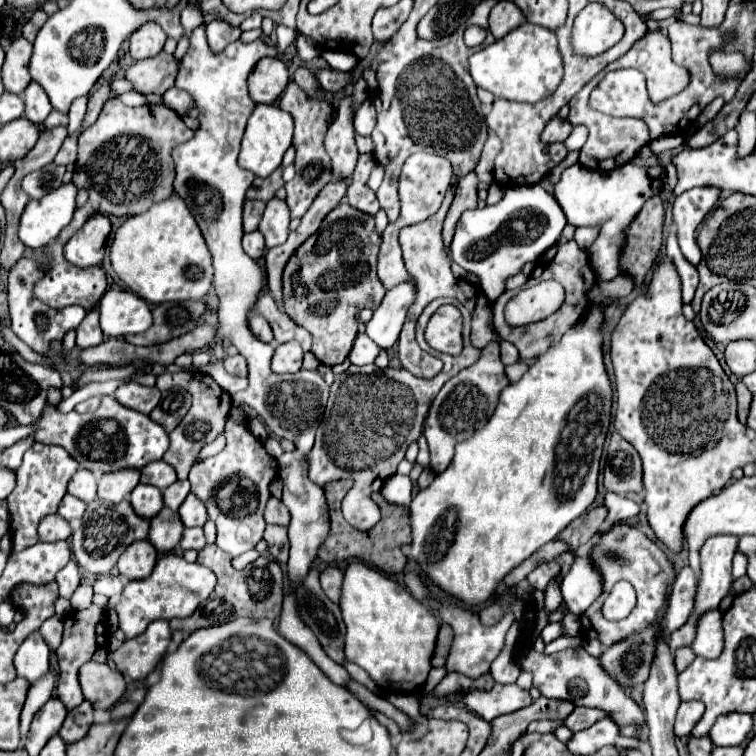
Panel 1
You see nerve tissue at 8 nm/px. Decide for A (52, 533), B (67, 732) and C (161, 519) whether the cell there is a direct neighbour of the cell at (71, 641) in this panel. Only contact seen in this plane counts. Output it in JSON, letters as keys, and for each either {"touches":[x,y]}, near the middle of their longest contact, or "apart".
{"A":"apart","B":{"touches":[76,705]},"C":"apart"}

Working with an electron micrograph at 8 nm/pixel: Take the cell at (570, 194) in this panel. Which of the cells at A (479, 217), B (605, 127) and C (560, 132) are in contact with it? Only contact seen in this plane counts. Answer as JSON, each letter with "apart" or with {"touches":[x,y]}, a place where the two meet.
{"A":{"touches":[560,206]},"B":{"touches":[589,168]},"C":"apart"}

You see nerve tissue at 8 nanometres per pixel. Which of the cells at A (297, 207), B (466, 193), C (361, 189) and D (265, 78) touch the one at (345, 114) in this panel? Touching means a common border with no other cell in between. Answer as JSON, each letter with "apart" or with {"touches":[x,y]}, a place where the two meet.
{"A":{"touches":[327,153]},"B":"apart","C":{"touches":[355,167]},"D":"apart"}

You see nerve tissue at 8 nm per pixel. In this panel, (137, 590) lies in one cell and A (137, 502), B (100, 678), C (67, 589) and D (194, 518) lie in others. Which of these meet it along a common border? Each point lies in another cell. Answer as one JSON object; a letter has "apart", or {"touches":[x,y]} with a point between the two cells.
{"A":"apart","B":"apart","C":"apart","D":"apart"}

